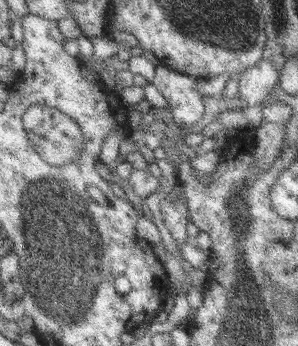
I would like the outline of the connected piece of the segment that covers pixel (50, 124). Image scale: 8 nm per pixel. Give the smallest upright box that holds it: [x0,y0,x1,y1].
[21,105,84,166]

